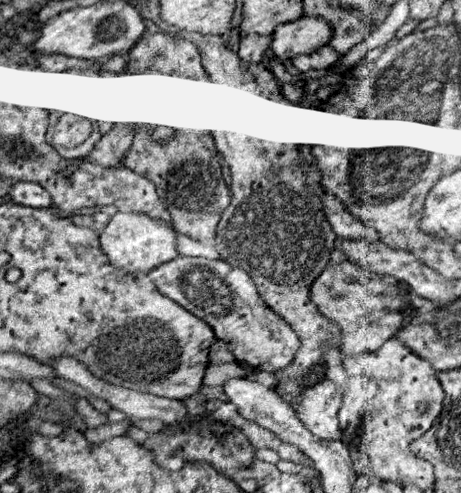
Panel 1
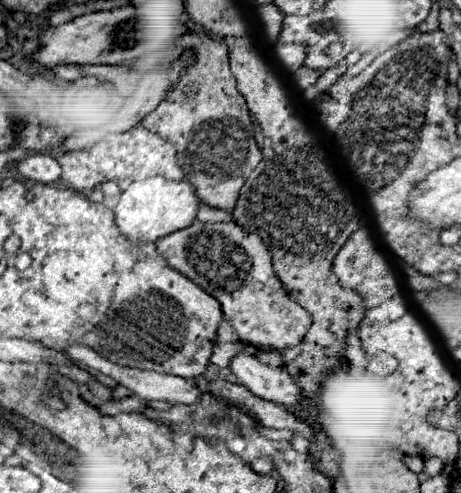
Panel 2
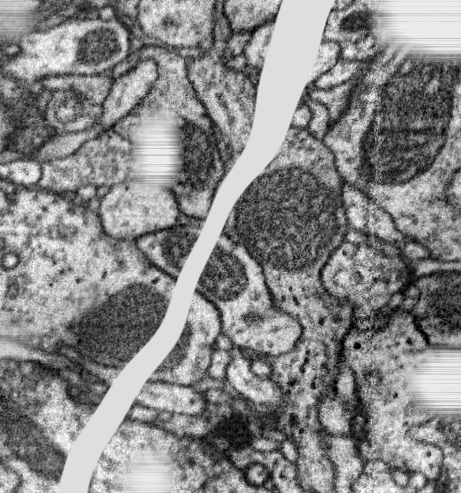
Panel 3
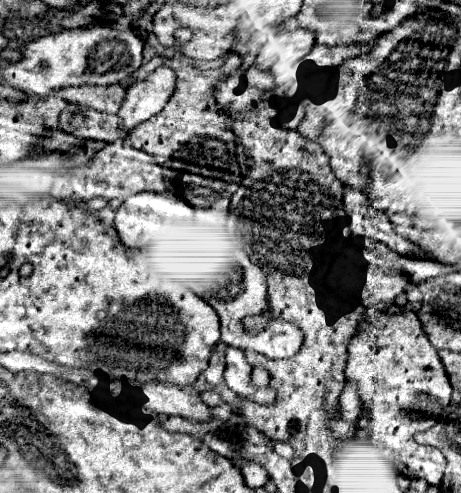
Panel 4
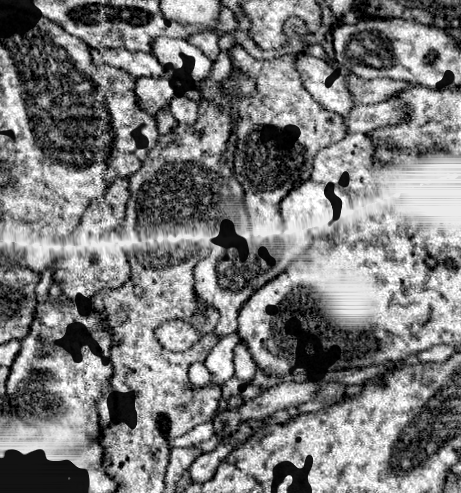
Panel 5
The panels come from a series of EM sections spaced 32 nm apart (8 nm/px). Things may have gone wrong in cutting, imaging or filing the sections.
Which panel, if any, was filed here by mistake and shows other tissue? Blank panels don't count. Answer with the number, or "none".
none

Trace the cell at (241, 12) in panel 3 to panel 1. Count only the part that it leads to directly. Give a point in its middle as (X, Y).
(268, 0)

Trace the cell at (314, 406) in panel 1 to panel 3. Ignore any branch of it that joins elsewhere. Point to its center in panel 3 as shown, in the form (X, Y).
(335, 421)

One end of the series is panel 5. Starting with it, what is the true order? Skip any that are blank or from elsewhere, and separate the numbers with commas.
5, 4, 3, 2, 1

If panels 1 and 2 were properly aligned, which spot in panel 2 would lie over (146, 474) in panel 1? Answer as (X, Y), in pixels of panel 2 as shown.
(157, 452)

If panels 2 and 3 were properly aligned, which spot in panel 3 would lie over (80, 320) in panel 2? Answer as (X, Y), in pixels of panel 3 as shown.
(64, 319)

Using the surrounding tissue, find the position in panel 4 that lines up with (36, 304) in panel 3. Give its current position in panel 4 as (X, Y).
(51, 316)

